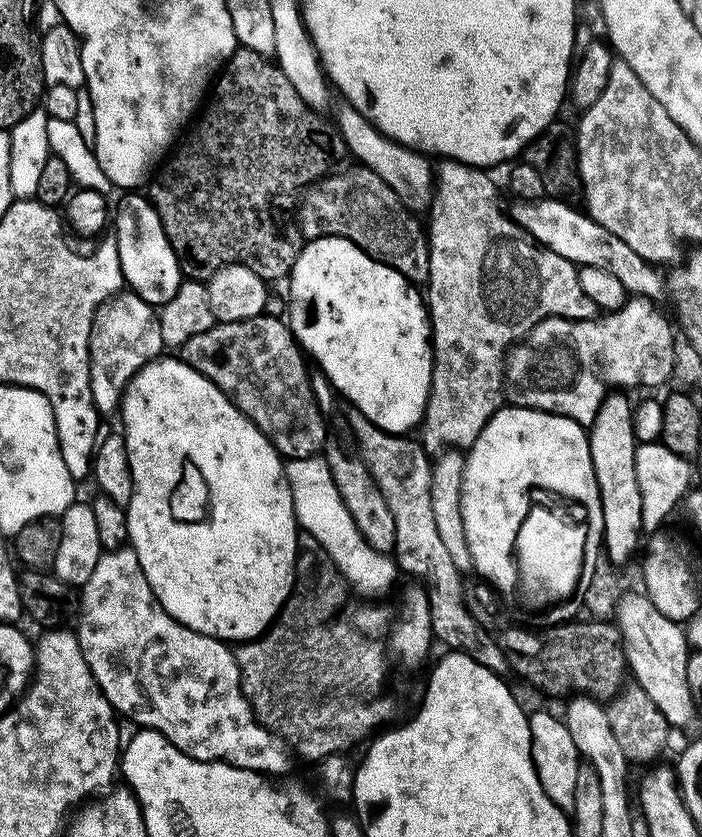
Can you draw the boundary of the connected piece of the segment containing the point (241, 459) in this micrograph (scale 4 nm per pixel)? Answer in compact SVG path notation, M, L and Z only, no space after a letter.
M157 358L142 366L138 374L126 386L124 399L120 402L118 416L124 419L122 435L128 451L128 461L132 471L132 497L126 505L128 520L127 543L138 554L142 574L154 590L156 600L176 621L225 642L247 642L264 635L272 626L272 621L280 615L280 609L292 595L298 575L298 525L292 490L285 476L285 461L276 447L268 441L251 422L198 370L185 364L179 358L164 360Z

